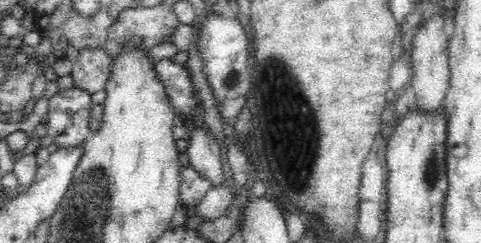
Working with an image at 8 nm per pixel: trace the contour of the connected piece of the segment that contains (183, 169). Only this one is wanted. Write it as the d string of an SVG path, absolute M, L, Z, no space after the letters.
M191 165L179 166L179 202L180 206L191 209L204 198L206 192L215 188L214 184L199 174Z

